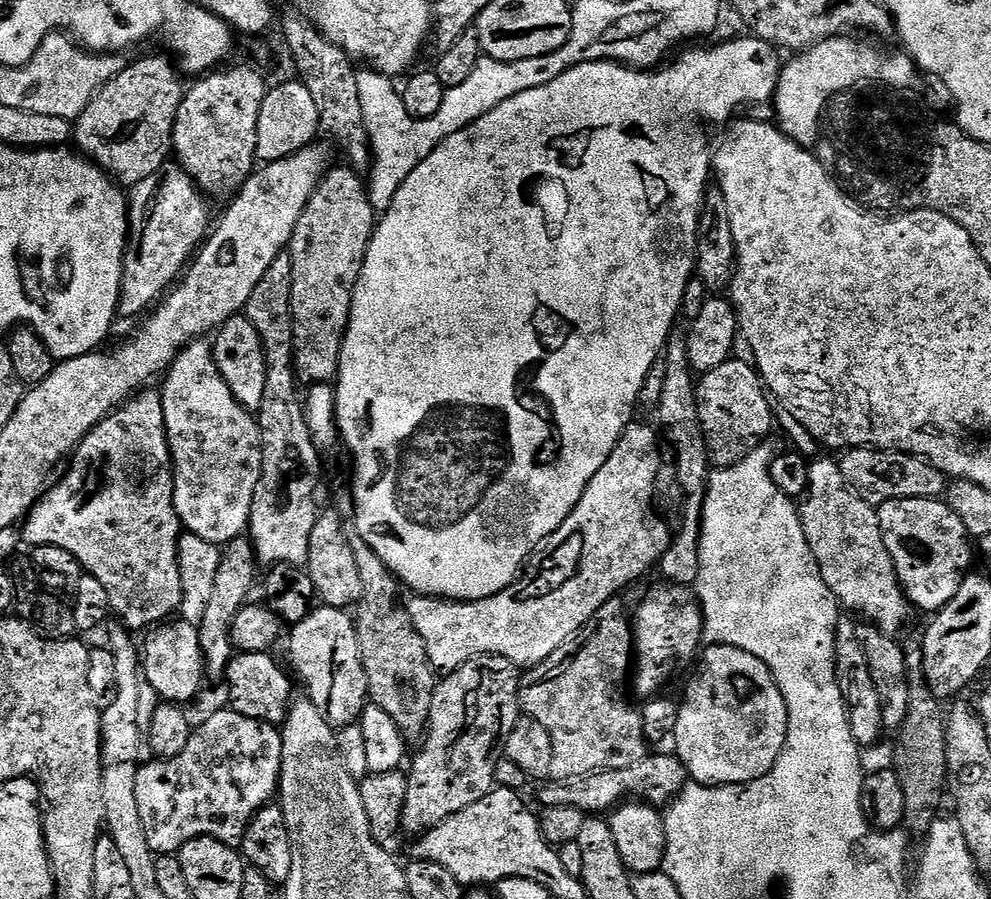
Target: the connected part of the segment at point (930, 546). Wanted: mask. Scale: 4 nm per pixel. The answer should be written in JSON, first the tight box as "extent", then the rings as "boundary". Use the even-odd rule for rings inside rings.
{"extent":[878,498,974,614],"boundary":[[[940,498],[891,500],[879,505],[878,511],[884,548],[896,568],[896,578],[909,605],[917,604],[927,614],[939,612],[958,594],[958,586],[962,586],[973,567],[974,544],[966,526],[962,526],[962,518]]]}

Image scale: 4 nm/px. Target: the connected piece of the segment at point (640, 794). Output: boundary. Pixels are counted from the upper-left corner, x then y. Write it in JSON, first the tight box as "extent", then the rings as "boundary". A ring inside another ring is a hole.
{"extent":[540,754,690,814],"boundary":[[[649,754],[642,758],[642,762],[634,762],[634,766],[609,772],[596,772],[582,780],[545,783],[541,787],[545,788],[540,792],[540,800],[544,808],[574,806],[586,814],[608,814],[629,798],[635,798],[637,801],[653,806],[668,804],[683,790],[684,783],[689,783],[689,780],[690,777],[683,762],[674,754],[668,754],[668,756]]]}

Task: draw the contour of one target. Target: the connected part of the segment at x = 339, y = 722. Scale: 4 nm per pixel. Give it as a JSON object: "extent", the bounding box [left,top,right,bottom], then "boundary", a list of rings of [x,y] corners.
{"extent":[286,607,369,730],"boundary":[[[313,607],[307,618],[296,624],[286,636],[288,638],[288,656],[296,667],[295,675],[304,679],[308,687],[307,699],[314,702],[318,714],[326,718],[326,722],[334,730],[350,727],[364,715],[366,705],[369,703],[368,683],[366,682],[366,670],[362,666],[362,658],[358,650],[358,638],[353,617],[342,608]]]}

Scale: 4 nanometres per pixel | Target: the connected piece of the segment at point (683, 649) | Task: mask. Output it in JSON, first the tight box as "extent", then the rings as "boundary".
{"extent":[631,582,704,698],"boundary":[[[660,582],[644,596],[644,601],[636,608],[636,616],[631,617],[632,642],[634,645],[634,669],[636,677],[632,684],[643,698],[659,697],[668,679],[672,676],[672,667],[679,660],[697,659],[704,640],[704,613],[697,601],[688,593],[687,587],[675,582]]]}

